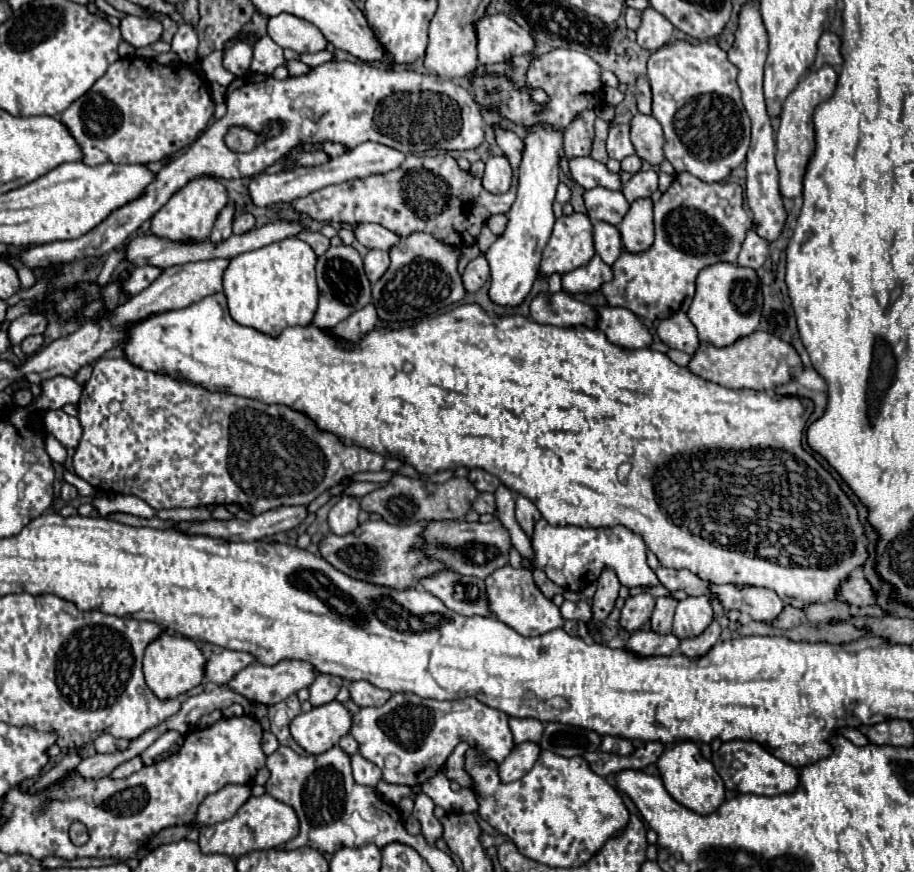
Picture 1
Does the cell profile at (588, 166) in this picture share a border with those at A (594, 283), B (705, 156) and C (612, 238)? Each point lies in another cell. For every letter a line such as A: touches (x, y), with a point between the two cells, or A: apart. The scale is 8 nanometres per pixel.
A: apart
B: apart
C: apart

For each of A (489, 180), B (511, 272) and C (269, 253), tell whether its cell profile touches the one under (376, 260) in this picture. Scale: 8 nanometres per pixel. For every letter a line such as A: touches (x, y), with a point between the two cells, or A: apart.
A: apart
B: apart
C: apart

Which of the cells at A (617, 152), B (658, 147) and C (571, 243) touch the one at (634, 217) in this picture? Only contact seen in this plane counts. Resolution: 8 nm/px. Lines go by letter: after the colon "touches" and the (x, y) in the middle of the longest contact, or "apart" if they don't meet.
A: apart
B: apart
C: apart

